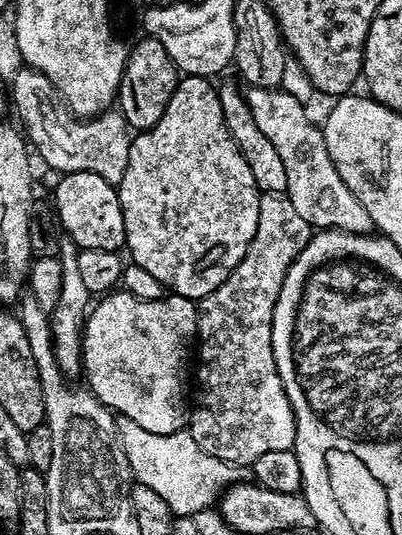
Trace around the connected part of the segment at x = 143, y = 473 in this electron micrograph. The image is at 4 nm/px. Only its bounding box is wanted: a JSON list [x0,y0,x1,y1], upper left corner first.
[116,417,250,516]

